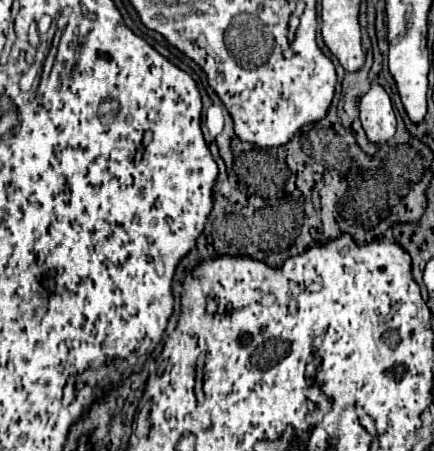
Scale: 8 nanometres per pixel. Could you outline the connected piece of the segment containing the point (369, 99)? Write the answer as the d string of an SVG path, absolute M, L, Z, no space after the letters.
M371 86L369 92L361 98L361 124L371 144L383 144L393 138L397 120L393 112L393 104L383 86Z

